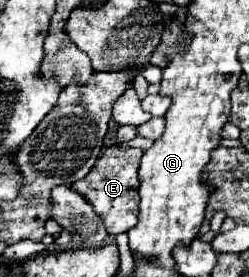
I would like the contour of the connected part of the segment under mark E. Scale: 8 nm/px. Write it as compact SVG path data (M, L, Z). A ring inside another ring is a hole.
M117 144L109 146L99 156L95 168L85 178L71 184L73 190L81 192L93 204L95 212L101 216L101 220L111 236L127 232L129 228L133 228L137 224L137 188L139 188L137 168L139 168L141 156L143 156L141 148L123 150Z

